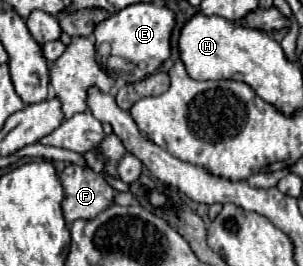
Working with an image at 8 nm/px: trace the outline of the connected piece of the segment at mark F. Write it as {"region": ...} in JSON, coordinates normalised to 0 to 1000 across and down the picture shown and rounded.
{"region":[[[267,620],[215,628],[201,688],[215,711],[201,778],[221,838],[254,823],[314,823],[333,793],[380,771],[380,741],[393,733],[333,650]]]}

